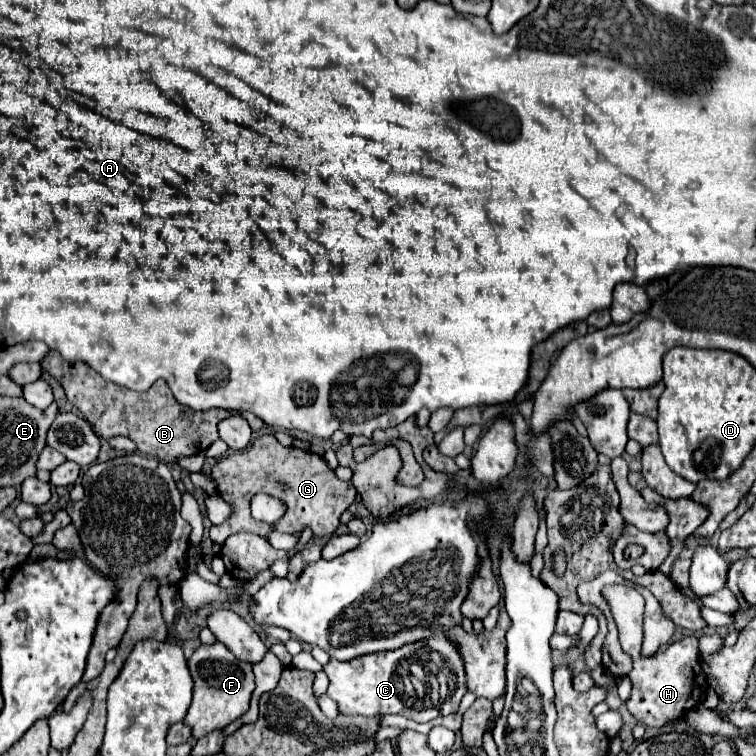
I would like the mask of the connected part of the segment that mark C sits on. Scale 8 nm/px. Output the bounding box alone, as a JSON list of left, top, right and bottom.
[324,635,468,723]

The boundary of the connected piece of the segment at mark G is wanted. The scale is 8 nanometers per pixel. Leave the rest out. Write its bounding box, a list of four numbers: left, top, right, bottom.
[210,435,357,545]

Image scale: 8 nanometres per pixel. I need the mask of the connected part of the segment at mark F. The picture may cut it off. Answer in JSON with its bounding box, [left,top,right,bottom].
[184,641,256,739]

